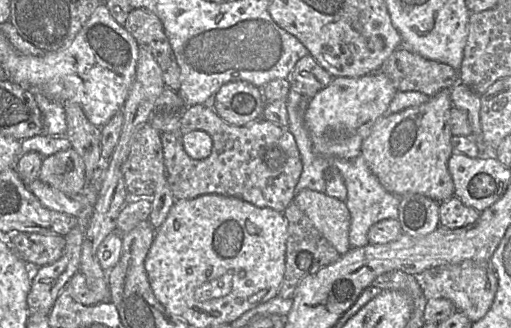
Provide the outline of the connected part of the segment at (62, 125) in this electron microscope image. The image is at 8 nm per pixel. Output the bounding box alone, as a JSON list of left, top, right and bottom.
[21,94,72,158]

